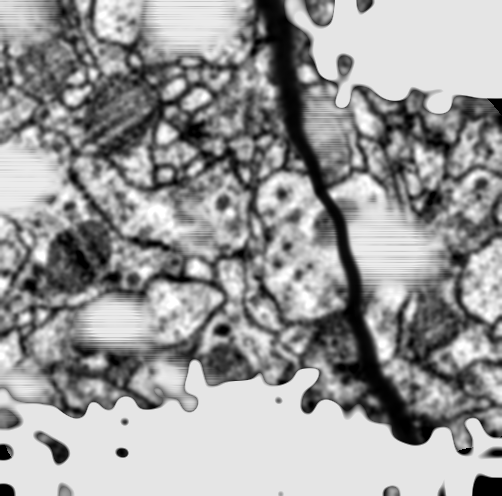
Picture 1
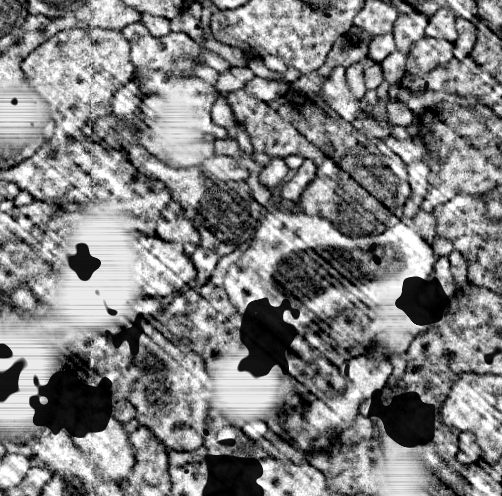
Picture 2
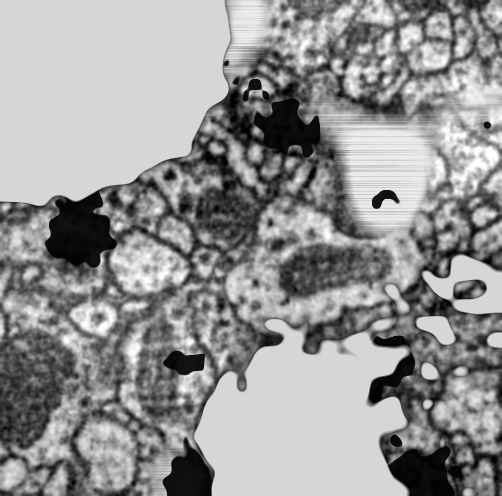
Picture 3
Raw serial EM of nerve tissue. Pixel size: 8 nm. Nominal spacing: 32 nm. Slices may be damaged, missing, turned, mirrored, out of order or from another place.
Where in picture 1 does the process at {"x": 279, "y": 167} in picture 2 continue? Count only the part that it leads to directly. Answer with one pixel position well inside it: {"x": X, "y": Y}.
{"x": 243, "y": 147}

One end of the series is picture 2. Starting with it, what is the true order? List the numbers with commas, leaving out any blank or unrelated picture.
2, 3, 1

